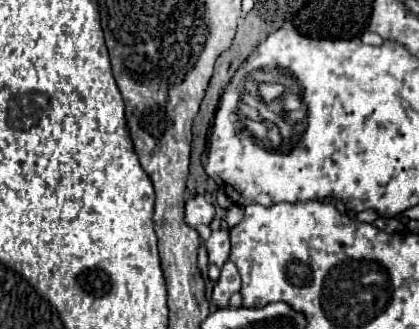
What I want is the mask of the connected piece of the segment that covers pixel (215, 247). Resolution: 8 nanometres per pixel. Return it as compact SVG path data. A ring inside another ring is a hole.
M216 229L210 233L210 237L206 239L206 251L208 251L208 259L210 263L222 267L228 259L230 253L230 241L228 241L228 231L226 229Z

